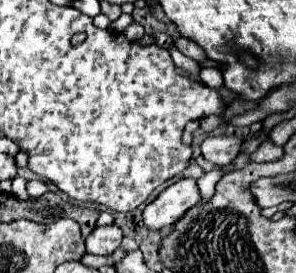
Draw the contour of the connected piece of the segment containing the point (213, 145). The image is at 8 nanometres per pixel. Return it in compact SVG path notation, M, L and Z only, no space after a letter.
M208 136L202 142L202 156L212 164L230 164L240 152L242 140L238 136Z

